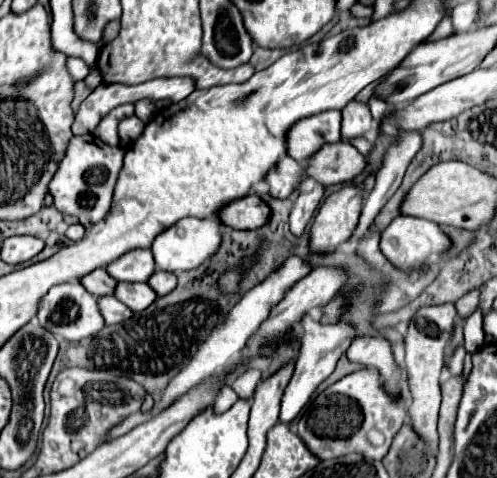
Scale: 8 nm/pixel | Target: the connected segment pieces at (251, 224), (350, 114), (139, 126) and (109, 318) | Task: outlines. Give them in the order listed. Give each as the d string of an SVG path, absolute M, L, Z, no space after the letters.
M251 194L241 200L235 200L233 204L227 204L219 212L219 220L237 230L253 230L261 228L261 224L269 220L269 212L271 208L259 196Z
M351 100L345 108L343 108L343 126L341 126L341 140L349 142L353 138L365 136L365 132L369 132L375 126L369 106Z
M137 116L121 120L121 124L119 124L119 138L121 138L123 146L129 146L133 140L137 140L137 136L141 136L143 128L145 128L145 124Z
M115 296L99 298L99 308L107 324L121 324L121 320L129 320L129 316L133 316L133 312L125 304L121 304Z

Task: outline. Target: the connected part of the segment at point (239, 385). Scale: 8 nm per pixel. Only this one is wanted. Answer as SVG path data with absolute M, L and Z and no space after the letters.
M251 368L249 374L243 372L239 378L235 378L233 384L231 384L231 388L237 392L237 396L239 396L241 400L251 402L253 392L255 392L255 388L257 388L257 384L259 384L259 378L261 378L261 370L259 370L259 368Z

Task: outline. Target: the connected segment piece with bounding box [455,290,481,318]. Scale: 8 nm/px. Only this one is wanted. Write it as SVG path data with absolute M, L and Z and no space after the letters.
M473 290L473 292L467 292L457 304L455 304L455 308L457 308L457 312L459 312L459 316L469 316L469 314L473 314L475 312L475 308L477 308L477 304L479 304L479 296L481 296L481 292L479 290Z

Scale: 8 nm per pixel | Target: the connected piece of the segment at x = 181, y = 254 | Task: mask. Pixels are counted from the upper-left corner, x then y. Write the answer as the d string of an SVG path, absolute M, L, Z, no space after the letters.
M185 218L179 220L177 224L173 224L171 228L167 228L165 232L161 232L153 246L151 252L155 256L155 264L159 270L167 270L167 272L187 272L193 268L199 268L201 264L205 264L205 260L209 260L209 256L213 256L213 252L217 252L221 244L221 222L215 218Z

